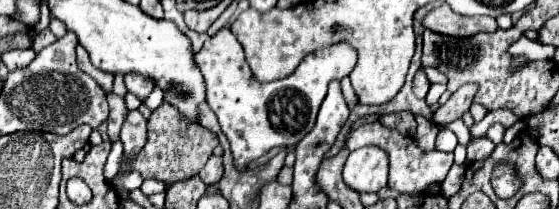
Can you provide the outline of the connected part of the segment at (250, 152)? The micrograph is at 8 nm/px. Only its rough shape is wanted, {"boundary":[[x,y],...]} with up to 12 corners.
{"boundary":[[228,28],[194,62],[236,168],[314,128],[348,42],[262,84]]}

